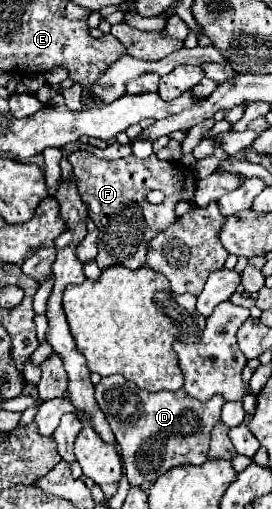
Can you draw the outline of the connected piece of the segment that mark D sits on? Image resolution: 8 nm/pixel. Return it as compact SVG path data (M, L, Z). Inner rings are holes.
M120 374L102 378L94 386L94 396L116 436L126 478L132 486L156 480L174 466L202 464L210 448L210 430L220 420L220 410L224 406L224 400L218 396L210 402L198 402L184 390L152 394L148 390L140 390ZM158 444L160 450L156 450Z

